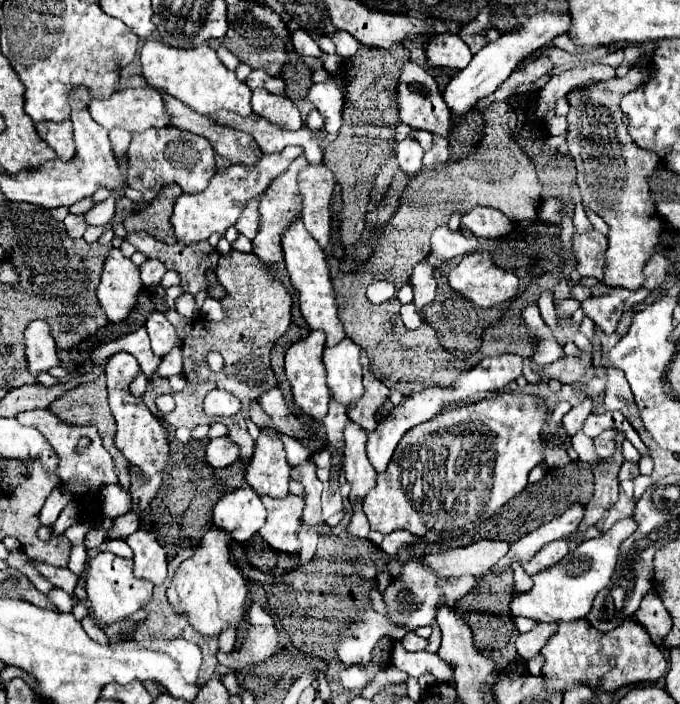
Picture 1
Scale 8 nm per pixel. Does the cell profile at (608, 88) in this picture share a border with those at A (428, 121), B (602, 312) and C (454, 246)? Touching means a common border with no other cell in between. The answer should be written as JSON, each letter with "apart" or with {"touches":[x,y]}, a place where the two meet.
{"A":"apart","B":{"touches":[623,287]},"C":"apart"}

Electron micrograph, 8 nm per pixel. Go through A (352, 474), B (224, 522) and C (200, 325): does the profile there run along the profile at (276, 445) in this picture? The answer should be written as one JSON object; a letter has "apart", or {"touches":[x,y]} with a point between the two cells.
{"A":"apart","B":{"touches":[253,489]},"C":{"touches":[251,456]}}

